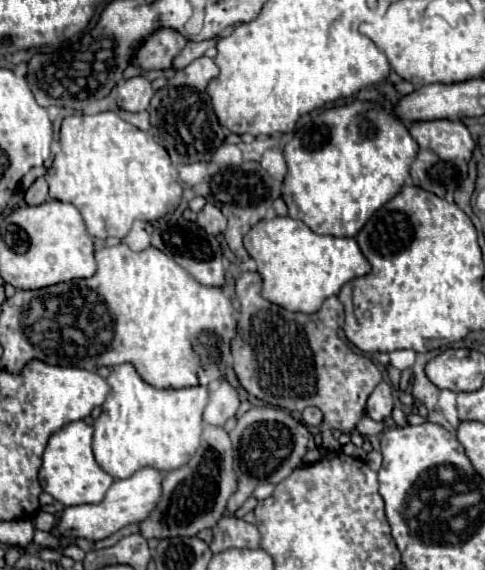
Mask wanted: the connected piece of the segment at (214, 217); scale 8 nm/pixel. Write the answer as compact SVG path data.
M207 203L199 213L197 213L197 225L203 227L205 231L209 231L211 235L219 235L225 231L227 227L227 219L223 217L223 213L213 207L211 203Z

